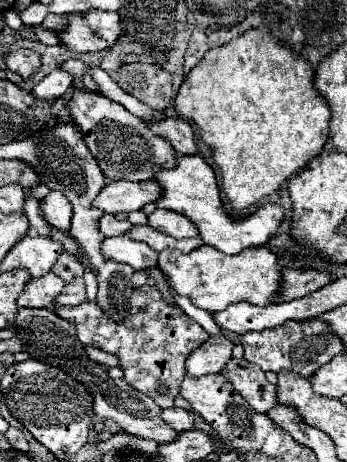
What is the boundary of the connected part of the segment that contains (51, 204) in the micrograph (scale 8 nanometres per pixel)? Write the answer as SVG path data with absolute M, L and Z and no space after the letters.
M51 191L43 203L43 215L49 225L67 231L71 225L71 205L61 191Z

